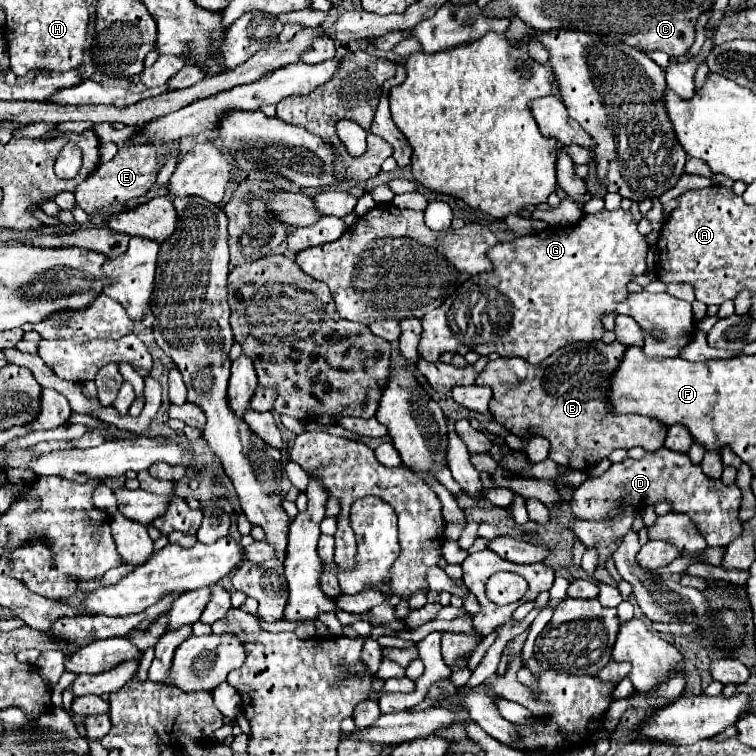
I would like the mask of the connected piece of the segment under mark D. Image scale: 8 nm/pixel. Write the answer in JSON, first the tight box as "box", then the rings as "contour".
{"box":[570,448,742,546],"contour":[[[668,448],[644,454],[642,460],[622,460],[612,464],[602,476],[588,478],[577,489],[573,490],[570,508],[578,520],[604,522],[612,520],[622,506],[644,508],[656,502],[670,502],[672,512],[682,512],[692,518],[698,532],[710,546],[728,546],[732,540],[742,536],[742,522],[738,520],[740,510],[740,490],[724,486],[720,480],[706,478],[700,466],[694,466],[688,454],[676,454]]]}

